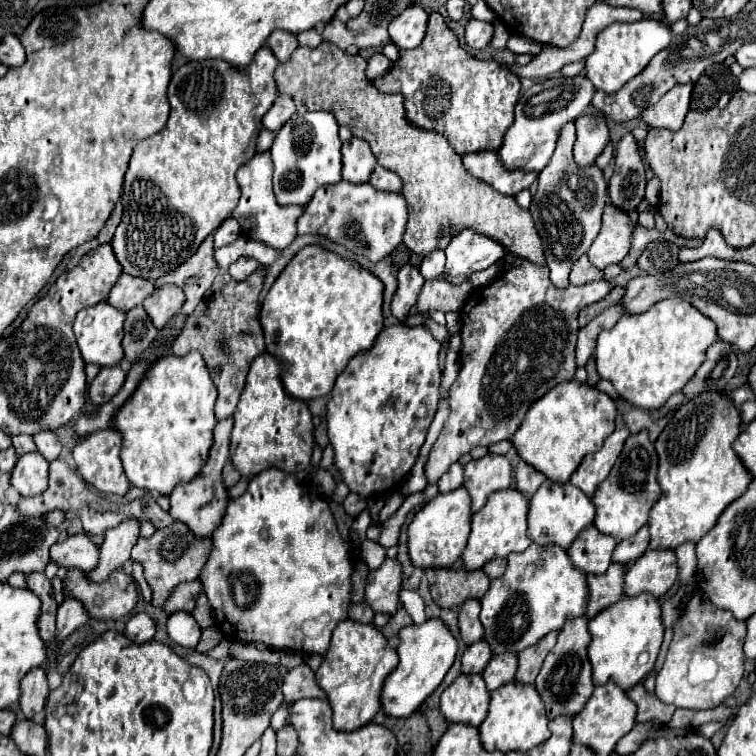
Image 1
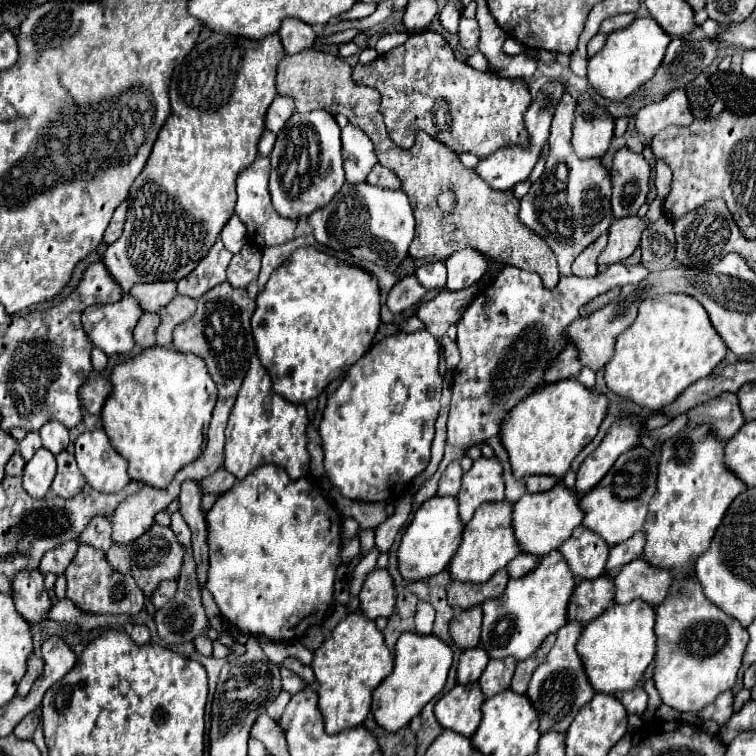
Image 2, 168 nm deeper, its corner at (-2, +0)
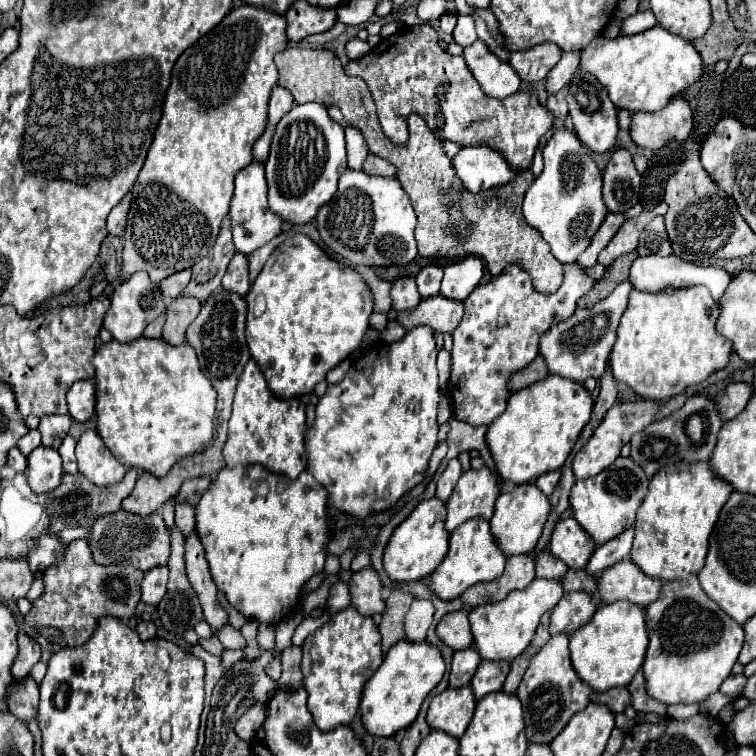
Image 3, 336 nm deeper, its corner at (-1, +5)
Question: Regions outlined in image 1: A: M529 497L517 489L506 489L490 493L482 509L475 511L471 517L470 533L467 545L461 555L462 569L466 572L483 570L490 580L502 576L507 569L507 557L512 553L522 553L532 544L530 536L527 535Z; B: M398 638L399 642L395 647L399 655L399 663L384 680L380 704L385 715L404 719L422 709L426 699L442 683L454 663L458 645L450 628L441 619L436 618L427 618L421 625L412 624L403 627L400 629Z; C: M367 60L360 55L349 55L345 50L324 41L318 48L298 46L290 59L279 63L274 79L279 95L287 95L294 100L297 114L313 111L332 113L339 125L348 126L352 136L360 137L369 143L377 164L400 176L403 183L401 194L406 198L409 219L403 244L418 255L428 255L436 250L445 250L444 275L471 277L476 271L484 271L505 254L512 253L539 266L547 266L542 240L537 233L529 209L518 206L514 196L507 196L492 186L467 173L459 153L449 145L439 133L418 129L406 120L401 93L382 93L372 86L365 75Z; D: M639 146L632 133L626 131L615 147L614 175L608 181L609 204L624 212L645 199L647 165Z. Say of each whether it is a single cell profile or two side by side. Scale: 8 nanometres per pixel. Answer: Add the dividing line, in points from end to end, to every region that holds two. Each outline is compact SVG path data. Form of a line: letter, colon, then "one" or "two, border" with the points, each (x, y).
A: two, border (506, 558), (493, 558), (483, 569)
B: one
C: two, border (445, 249), (444, 247), (461, 230), (471, 228), (495, 240), (507, 251)
D: one

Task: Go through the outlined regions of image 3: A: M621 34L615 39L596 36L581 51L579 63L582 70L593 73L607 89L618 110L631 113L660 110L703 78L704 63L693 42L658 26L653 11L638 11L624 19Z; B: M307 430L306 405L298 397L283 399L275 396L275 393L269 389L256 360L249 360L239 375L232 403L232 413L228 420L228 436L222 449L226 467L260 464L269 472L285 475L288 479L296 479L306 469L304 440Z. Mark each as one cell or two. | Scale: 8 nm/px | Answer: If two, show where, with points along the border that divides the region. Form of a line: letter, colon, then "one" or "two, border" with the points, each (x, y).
A: two, border (657, 25), (637, 33), (622, 35)
B: one

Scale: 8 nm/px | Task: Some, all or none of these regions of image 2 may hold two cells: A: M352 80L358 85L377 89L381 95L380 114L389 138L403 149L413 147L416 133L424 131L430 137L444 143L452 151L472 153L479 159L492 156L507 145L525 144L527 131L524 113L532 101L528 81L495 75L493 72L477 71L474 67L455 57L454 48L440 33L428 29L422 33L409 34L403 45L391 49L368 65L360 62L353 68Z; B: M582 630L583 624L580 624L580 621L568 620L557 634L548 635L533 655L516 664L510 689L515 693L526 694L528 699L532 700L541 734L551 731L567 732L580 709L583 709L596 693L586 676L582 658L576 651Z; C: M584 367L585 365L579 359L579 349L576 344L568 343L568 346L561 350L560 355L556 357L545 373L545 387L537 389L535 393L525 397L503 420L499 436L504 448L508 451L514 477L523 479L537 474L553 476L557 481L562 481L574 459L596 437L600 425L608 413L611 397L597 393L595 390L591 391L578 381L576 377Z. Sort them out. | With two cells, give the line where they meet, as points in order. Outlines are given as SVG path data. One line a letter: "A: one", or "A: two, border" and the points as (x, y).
A: one
B: two, border (557, 634), (547, 655), (531, 674), (527, 688), (524, 691), (525, 693)
C: two, border (575, 378), (564, 378), (546, 385)

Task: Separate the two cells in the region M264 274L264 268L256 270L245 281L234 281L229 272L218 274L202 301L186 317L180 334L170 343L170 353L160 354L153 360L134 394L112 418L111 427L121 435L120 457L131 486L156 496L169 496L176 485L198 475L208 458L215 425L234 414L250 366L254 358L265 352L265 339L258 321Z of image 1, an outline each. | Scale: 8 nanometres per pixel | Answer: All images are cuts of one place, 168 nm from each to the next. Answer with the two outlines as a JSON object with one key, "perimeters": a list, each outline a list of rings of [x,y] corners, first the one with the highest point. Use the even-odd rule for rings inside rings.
{"perimeters":[[[[264,268],[256,270],[245,281],[234,281],[229,272],[218,274],[193,313],[186,317],[180,334],[170,343],[170,353],[183,357],[199,352],[212,382],[217,388],[215,417],[217,422],[231,418],[254,358],[265,352],[265,339],[259,325],[260,291],[264,281]]],[[[191,352],[183,357],[171,353],[160,354],[153,360],[134,394],[119,407],[111,422],[111,427],[121,435],[120,457],[131,486],[156,496],[169,496],[176,485],[198,475],[213,443],[214,427],[217,424],[216,398],[217,388],[199,352]]]]}

